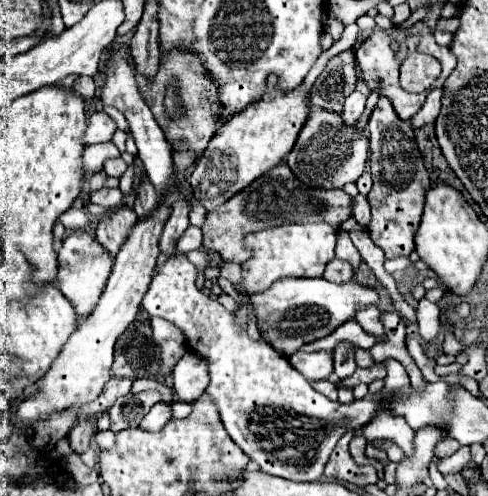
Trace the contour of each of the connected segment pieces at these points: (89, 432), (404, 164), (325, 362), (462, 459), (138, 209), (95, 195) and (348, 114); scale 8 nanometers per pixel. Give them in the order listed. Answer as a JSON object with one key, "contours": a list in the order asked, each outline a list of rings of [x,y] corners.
{"contours":[[[[85,417],[85,419],[81,419],[71,429],[71,433],[69,433],[69,445],[71,445],[73,453],[81,455],[81,453],[85,453],[89,449],[93,433],[95,433],[95,423],[97,423],[95,417]]],[[[379,99],[375,105],[369,125],[367,125],[367,137],[369,137],[369,167],[373,175],[373,189],[369,191],[367,199],[371,205],[371,221],[369,221],[369,237],[377,247],[385,251],[385,259],[411,255],[415,251],[415,231],[419,227],[419,219],[423,213],[425,193],[431,187],[429,173],[423,165],[423,157],[417,149],[413,127],[409,121],[401,121],[393,107],[389,105],[389,99]]],[[[315,351],[315,353],[293,353],[291,359],[295,369],[307,379],[307,381],[319,381],[327,379],[333,373],[333,351]]],[[[461,447],[457,453],[453,453],[451,457],[447,459],[439,459],[437,461],[437,469],[443,473],[443,475],[457,475],[463,471],[463,467],[471,461],[471,453],[469,453],[469,447]]],[[[143,177],[141,183],[137,185],[137,199],[135,199],[135,203],[133,203],[135,213],[137,213],[139,217],[145,217],[149,211],[155,209],[157,201],[159,201],[159,199],[157,199],[157,193],[155,193],[153,183],[151,183],[147,177]]],[[[101,187],[99,191],[93,191],[93,193],[91,193],[91,203],[97,203],[97,205],[109,207],[109,209],[119,207],[121,201],[123,201],[123,193],[121,193],[119,189],[107,189],[107,187]]],[[[353,91],[353,93],[345,99],[345,103],[343,103],[343,111],[341,111],[343,123],[345,123],[345,125],[353,125],[353,123],[361,117],[363,109],[365,109],[365,95],[359,93],[359,91]]]]}

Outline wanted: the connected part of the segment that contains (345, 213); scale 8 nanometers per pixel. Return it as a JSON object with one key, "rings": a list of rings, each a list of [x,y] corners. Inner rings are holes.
{"rings":[[[279,163],[271,171],[257,177],[251,185],[247,185],[243,191],[239,191],[235,197],[219,205],[217,209],[207,213],[207,219],[203,223],[203,245],[207,249],[215,249],[225,261],[243,263],[253,253],[243,245],[243,237],[247,233],[263,231],[269,227],[285,225],[285,223],[307,223],[307,221],[325,221],[331,223],[335,229],[351,217],[351,197],[343,193],[341,189],[315,189],[307,187],[305,183],[295,181],[293,171],[287,167],[287,163]]]}

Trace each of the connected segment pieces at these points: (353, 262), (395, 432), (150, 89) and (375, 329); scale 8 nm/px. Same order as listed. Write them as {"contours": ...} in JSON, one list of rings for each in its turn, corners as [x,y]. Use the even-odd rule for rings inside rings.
{"contours":[[[[339,231],[339,233],[337,233],[337,249],[335,249],[335,251],[337,251],[337,257],[339,257],[339,259],[347,261],[347,263],[353,267],[353,273],[359,271],[361,255],[359,255],[357,247],[351,243],[349,233],[345,233],[345,231]]],[[[379,411],[375,415],[375,419],[363,427],[361,435],[367,439],[367,441],[373,441],[373,439],[389,439],[393,443],[397,443],[405,457],[411,457],[413,453],[413,437],[415,437],[415,431],[405,423],[405,419],[401,417],[395,417],[391,411]]],[[[173,51],[173,53],[161,55],[161,65],[159,65],[159,73],[157,73],[155,81],[149,83],[145,77],[139,77],[139,73],[137,73],[137,83],[139,83],[139,89],[141,89],[145,103],[149,105],[149,109],[155,115],[155,119],[159,121],[163,133],[167,135],[167,141],[171,145],[189,145],[197,155],[201,155],[205,151],[205,145],[211,141],[213,133],[223,123],[217,119],[217,113],[221,111],[217,97],[215,97],[217,85],[213,85],[211,79],[207,77],[205,69],[199,63],[199,57],[195,53],[189,53],[189,51]],[[171,79],[179,81],[179,99],[183,103],[183,109],[187,109],[185,115],[177,117],[177,119],[169,119],[165,115],[165,107],[163,107],[165,89],[167,89]]],[[[369,305],[369,307],[357,309],[355,319],[361,323],[361,327],[363,327],[367,333],[375,335],[375,337],[381,341],[383,335],[385,335],[385,329],[383,329],[383,325],[379,323],[379,315],[381,315],[381,311],[379,311],[375,305]]]]}

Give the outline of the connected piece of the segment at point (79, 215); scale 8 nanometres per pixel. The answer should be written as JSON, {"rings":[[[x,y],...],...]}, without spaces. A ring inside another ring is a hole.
{"rings":[[[71,207],[71,209],[67,209],[67,211],[59,217],[59,221],[65,225],[67,231],[75,231],[75,229],[85,229],[87,223],[89,223],[89,217],[87,217],[87,213],[83,213],[81,209]]]}

